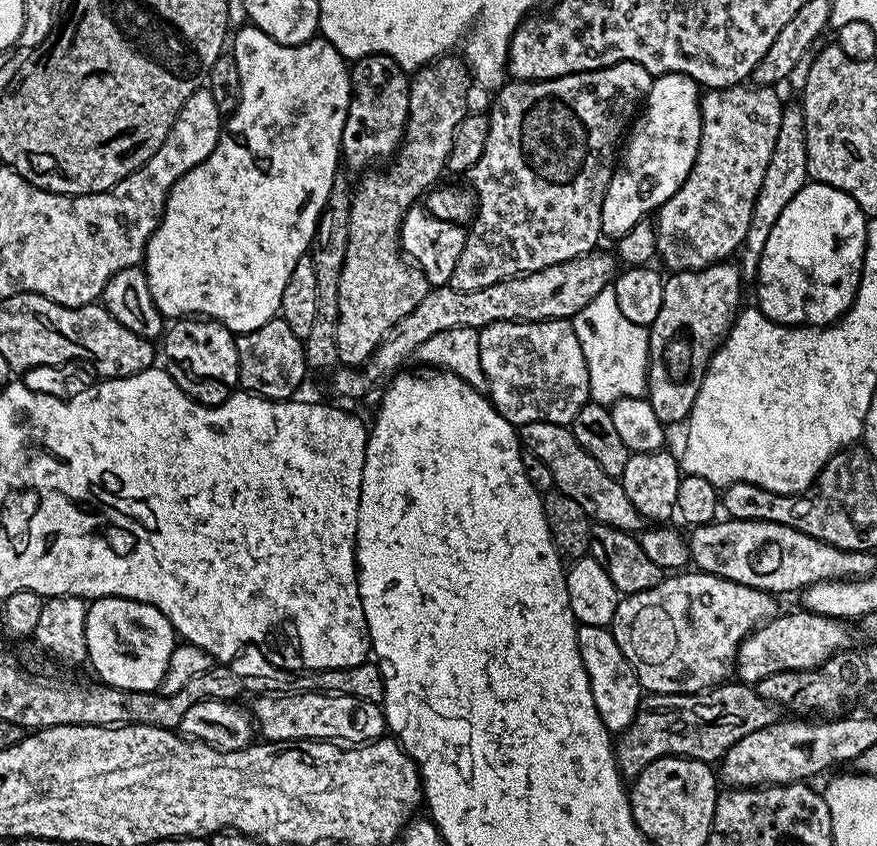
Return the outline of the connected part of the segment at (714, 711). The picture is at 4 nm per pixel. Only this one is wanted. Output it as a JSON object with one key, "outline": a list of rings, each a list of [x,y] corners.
{"outline":[[[725,682],[707,692],[689,692],[682,696],[645,695],[634,722],[614,740],[620,775],[635,778],[650,766],[650,762],[663,756],[685,756],[687,760],[715,765],[724,759],[726,750],[730,750],[734,742],[746,738],[746,734],[754,734],[754,730],[776,723],[777,705],[757,694],[755,687],[743,682],[732,683]]]}

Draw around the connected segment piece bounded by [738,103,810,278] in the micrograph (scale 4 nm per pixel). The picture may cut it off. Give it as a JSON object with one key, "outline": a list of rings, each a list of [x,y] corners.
{"outline":[[[789,103],[782,114],[782,122],[778,126],[778,138],[774,138],[774,154],[770,154],[766,174],[762,174],[762,186],[754,202],[754,214],[750,214],[750,226],[746,230],[746,238],[738,252],[741,277],[755,277],[762,258],[762,250],[766,250],[766,238],[770,238],[770,230],[774,230],[774,222],[778,222],[778,214],[786,210],[790,198],[794,198],[794,194],[798,194],[798,190],[802,190],[809,180],[804,110],[799,103],[792,105]]]}

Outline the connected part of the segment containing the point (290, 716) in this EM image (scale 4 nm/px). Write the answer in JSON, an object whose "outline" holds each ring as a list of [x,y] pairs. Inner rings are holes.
{"outline":[[[294,692],[255,697],[250,707],[257,731],[265,741],[323,740],[359,746],[381,739],[387,731],[383,709],[365,699],[321,692]]]}

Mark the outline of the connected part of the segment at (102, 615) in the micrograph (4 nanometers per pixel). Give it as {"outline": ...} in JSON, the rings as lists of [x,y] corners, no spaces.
{"outline":[[[104,596],[88,604],[87,663],[92,664],[103,683],[122,690],[157,691],[177,643],[172,623],[154,606],[121,596]]]}

